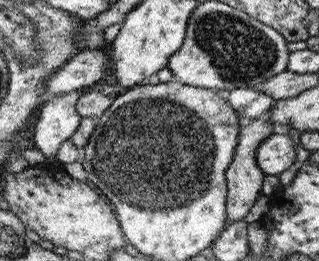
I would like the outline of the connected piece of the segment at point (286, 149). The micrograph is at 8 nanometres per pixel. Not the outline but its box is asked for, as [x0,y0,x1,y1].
[257,133,296,175]

